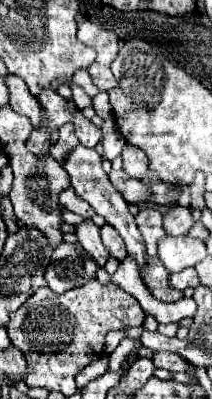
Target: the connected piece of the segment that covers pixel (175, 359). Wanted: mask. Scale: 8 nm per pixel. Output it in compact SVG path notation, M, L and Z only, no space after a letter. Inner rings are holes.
M155 353L153 355L153 363L159 369L167 369L167 371L185 371L185 367L191 367L191 363L187 359L181 359L181 355L177 353Z

